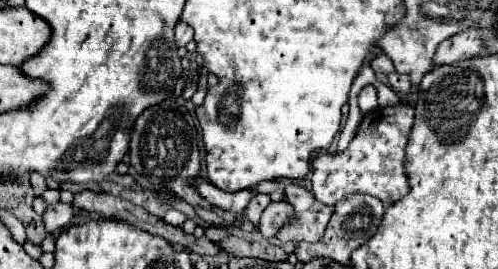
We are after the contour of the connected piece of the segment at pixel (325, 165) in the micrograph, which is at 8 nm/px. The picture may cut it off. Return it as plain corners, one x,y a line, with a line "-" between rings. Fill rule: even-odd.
410,105
378,107
364,115
350,147
342,153
322,153
312,163
312,193
324,205
336,205
350,193
368,193
390,205
408,193
408,179
404,175
404,155
408,133
414,123
414,109

